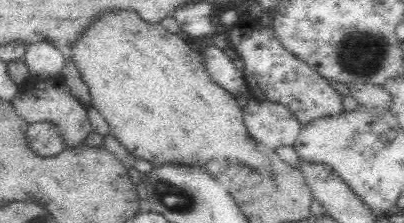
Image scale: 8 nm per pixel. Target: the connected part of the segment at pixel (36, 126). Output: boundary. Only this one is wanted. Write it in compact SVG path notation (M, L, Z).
M35 122L25 129L25 139L29 149L37 156L51 158L64 151L63 138L57 126L51 122Z

